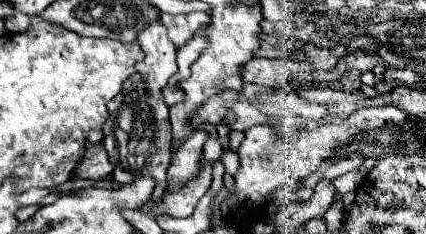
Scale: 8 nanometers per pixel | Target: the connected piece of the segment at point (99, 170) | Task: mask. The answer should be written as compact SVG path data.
M87 143L85 157L79 161L75 173L79 179L107 179L111 177L113 165L107 157L103 143Z

